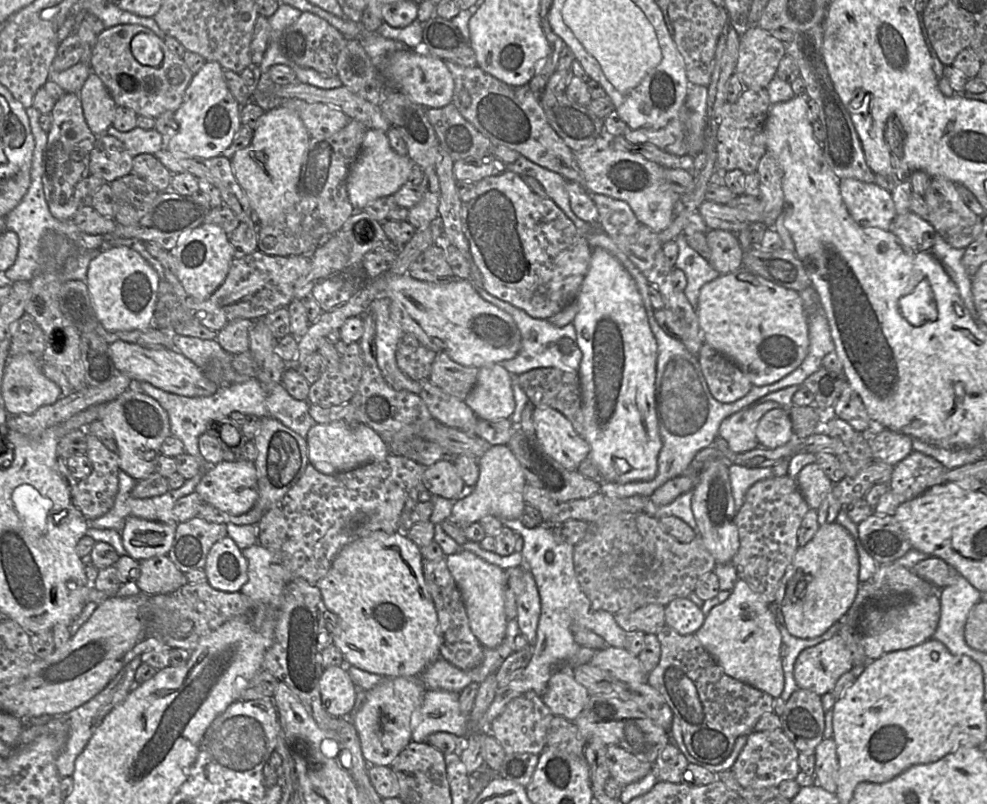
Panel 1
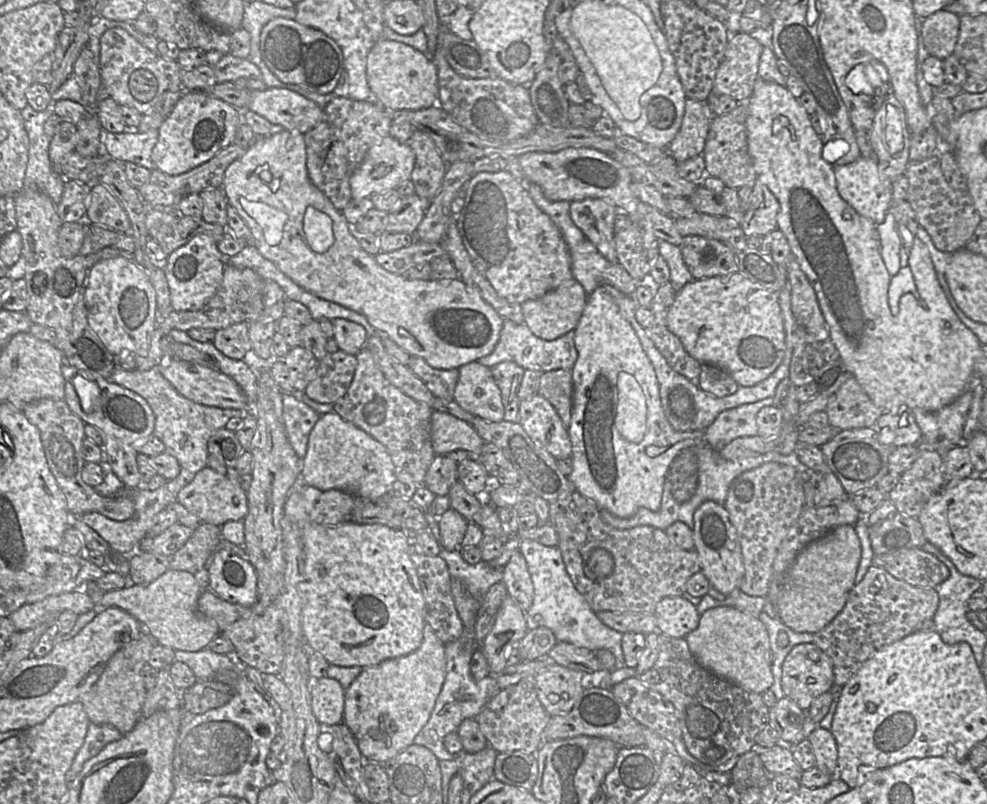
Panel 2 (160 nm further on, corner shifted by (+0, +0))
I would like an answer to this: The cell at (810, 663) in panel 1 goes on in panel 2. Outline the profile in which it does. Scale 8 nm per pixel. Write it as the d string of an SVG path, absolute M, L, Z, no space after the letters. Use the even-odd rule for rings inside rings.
M814 643L796 645L783 662L781 686L785 697L793 700L802 710L808 710L815 698L834 687L832 660Z

